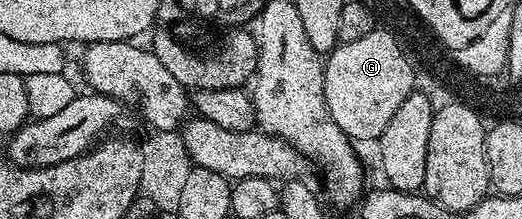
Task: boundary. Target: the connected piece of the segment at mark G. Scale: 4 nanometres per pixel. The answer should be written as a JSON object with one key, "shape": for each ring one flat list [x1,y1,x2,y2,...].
{"shape":[[387,29,367,31,358,41,340,43,326,56,323,65,325,105,341,129,352,141,377,141,385,133,385,125,393,121,393,113,401,109,401,101,416,90,416,68,402,52,401,45]]}

